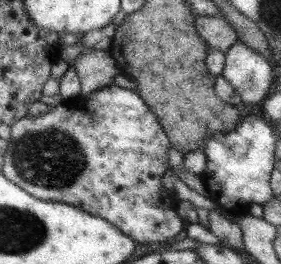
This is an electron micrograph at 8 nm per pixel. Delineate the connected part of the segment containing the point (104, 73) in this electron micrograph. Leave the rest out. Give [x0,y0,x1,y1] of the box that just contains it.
[74,50,119,98]

